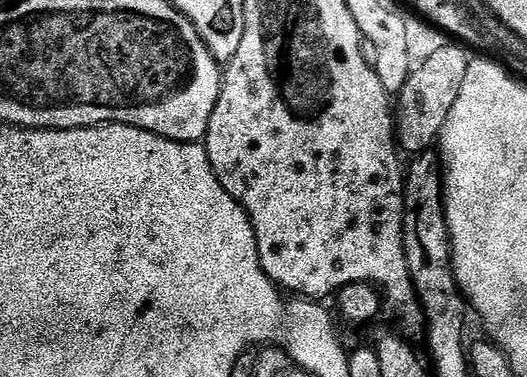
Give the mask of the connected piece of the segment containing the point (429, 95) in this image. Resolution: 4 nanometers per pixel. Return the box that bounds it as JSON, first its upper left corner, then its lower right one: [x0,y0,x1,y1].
[394,44,470,156]

